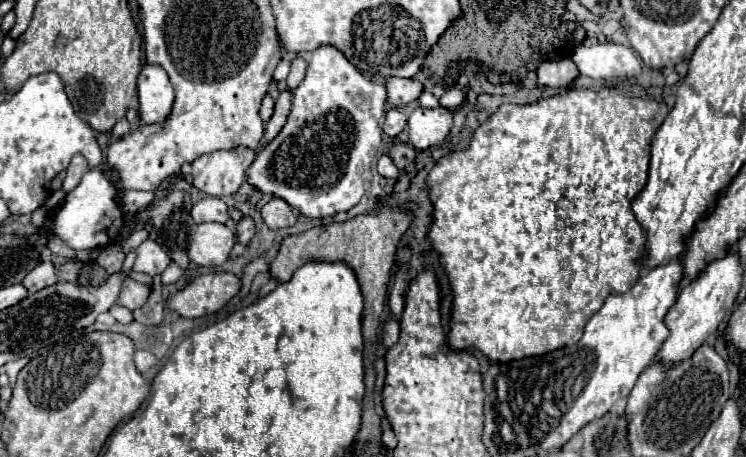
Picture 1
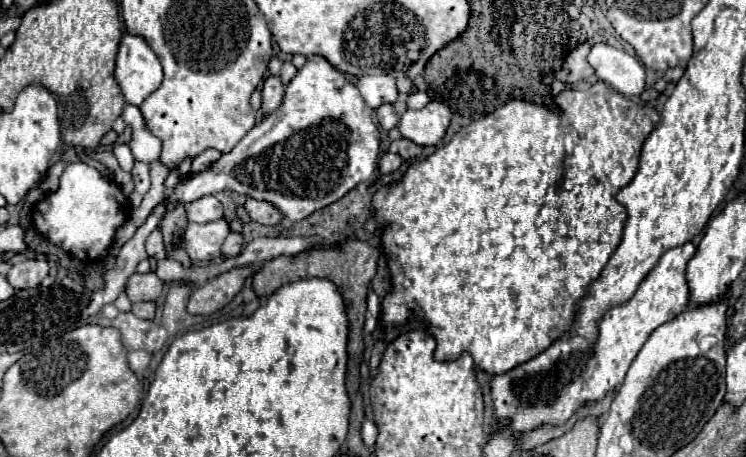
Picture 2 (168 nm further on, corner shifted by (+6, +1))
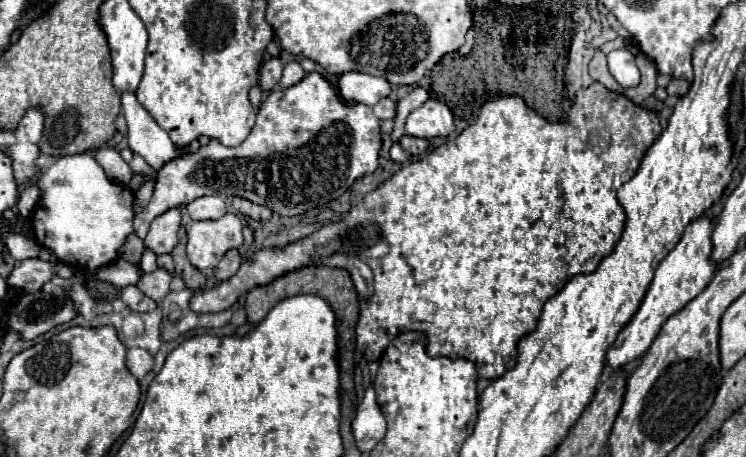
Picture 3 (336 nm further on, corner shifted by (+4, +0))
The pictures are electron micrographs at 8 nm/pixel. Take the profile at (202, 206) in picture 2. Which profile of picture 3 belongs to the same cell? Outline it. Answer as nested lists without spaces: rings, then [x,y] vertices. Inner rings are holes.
[[[201,196],[187,204],[191,220],[219,220],[225,210],[225,200],[221,196]]]

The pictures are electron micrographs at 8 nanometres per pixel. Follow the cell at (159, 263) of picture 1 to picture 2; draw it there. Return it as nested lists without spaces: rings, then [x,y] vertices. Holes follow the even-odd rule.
[[[155,229],[149,237],[147,237],[147,253],[155,259],[163,259],[165,257],[165,247],[163,247],[163,235],[161,235],[161,229]]]

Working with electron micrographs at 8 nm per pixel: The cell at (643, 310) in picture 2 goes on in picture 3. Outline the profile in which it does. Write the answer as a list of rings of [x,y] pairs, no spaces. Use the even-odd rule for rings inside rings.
[[[705,216],[697,218],[695,222],[691,222],[685,228],[685,234],[683,234],[681,242],[665,256],[665,260],[655,270],[655,278],[653,278],[639,310],[621,328],[621,332],[617,334],[617,340],[609,346],[607,356],[605,356],[609,368],[617,370],[617,368],[633,362],[635,358],[643,356],[647,352],[647,348],[651,346],[651,342],[655,340],[661,324],[669,316],[673,316],[675,312],[683,310],[687,302],[691,302],[693,298],[697,298],[703,292],[703,288],[709,284],[713,274],[717,272],[717,266],[709,260],[709,254],[711,254],[711,248],[713,248],[711,232],[713,232],[713,224]]]

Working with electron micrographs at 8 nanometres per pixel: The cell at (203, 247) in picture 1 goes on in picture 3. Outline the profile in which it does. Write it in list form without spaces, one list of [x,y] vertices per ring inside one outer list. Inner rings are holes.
[[[225,214],[219,220],[193,222],[187,228],[187,256],[201,272],[213,270],[229,248],[243,244],[243,224],[235,214]]]

